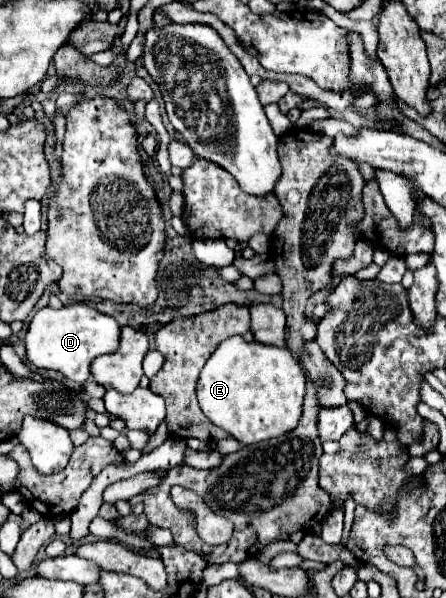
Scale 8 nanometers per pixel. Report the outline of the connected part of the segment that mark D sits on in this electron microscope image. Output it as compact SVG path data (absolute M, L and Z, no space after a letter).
M69 304L59 310L53 308L43 308L37 310L29 330L25 334L25 364L31 370L53 370L63 374L67 380L73 382L85 382L89 380L89 364L93 358L101 354L109 354L117 350L119 344L119 334L121 326L111 318L87 304Z

